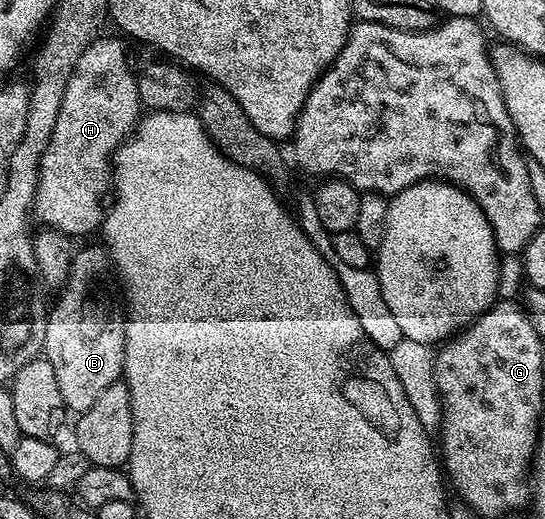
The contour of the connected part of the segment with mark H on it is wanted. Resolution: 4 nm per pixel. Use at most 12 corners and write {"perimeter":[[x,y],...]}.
{"perimeter":[[125,40],[78,57],[42,153],[35,218],[102,223],[120,146],[142,118]]}

